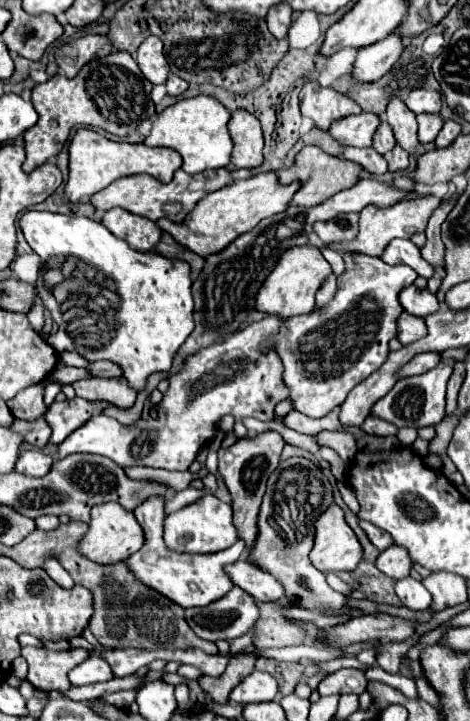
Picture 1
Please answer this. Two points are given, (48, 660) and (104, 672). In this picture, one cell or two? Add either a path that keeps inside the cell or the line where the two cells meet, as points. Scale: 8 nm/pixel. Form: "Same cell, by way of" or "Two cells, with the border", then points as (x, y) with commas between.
Two cells, with the border (73, 685), (70, 679), (68, 679), (68, 673), (88, 659), (89, 653)

